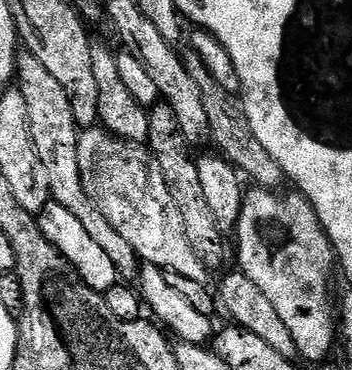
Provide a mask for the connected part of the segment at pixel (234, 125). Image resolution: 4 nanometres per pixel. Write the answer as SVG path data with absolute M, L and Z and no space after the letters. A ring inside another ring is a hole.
M190 51L182 54L185 67L189 71L189 76L197 82L197 87L201 91L201 100L205 107L205 116L209 119L209 127L211 128L210 140L215 141L215 145L220 154L225 157L244 178L252 177L256 186L270 189L272 191L280 188L279 184L284 184L283 169L277 163L277 159L273 159L273 155L269 155L269 151L265 151L265 147L261 147L257 135L253 135L253 131L247 126L246 116L237 104L236 98L221 87L221 83L217 83L217 79L213 79L213 75L209 75L205 63L201 63L200 57Z

